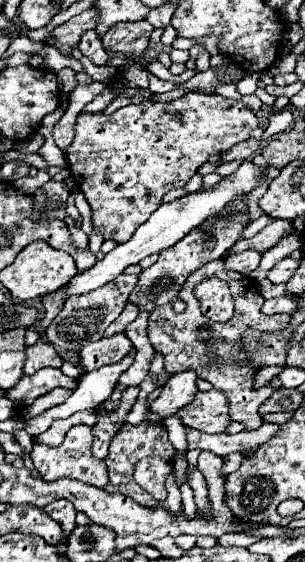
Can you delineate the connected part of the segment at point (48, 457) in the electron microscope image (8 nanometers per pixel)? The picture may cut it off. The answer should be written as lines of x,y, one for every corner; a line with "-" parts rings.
78,424
68,430
64,442
58,448
50,448
46,444
34,444
34,450
30,456
32,456
36,470
48,482
54,482
60,478
74,478
74,480
80,480
80,482
96,486
96,488
104,488
108,484
108,468
102,460
96,460
92,456
90,448
92,448
92,428

